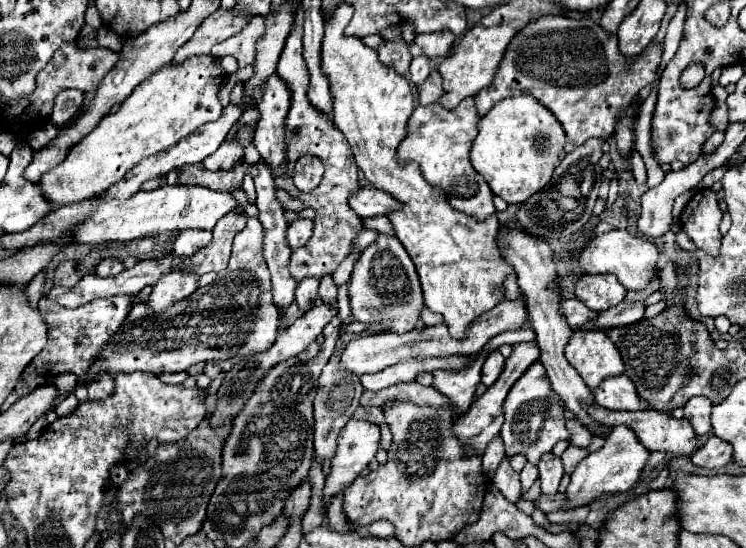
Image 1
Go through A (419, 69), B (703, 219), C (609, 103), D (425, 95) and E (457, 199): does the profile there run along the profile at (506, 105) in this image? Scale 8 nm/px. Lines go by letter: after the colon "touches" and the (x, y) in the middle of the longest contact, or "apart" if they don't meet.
A: apart
B: apart
C: touches (538, 102)
D: apart
E: touches (473, 166)

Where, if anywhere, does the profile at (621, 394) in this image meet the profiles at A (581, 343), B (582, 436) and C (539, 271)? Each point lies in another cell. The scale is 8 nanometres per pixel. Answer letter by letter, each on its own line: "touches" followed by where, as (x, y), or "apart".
A: touches (607, 377)
B: apart
C: touches (593, 396)

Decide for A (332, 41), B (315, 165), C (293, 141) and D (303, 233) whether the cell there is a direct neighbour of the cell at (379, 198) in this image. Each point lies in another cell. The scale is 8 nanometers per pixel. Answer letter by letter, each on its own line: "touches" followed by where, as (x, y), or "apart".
A: touches (388, 194)
B: apart
C: touches (350, 205)
D: apart

